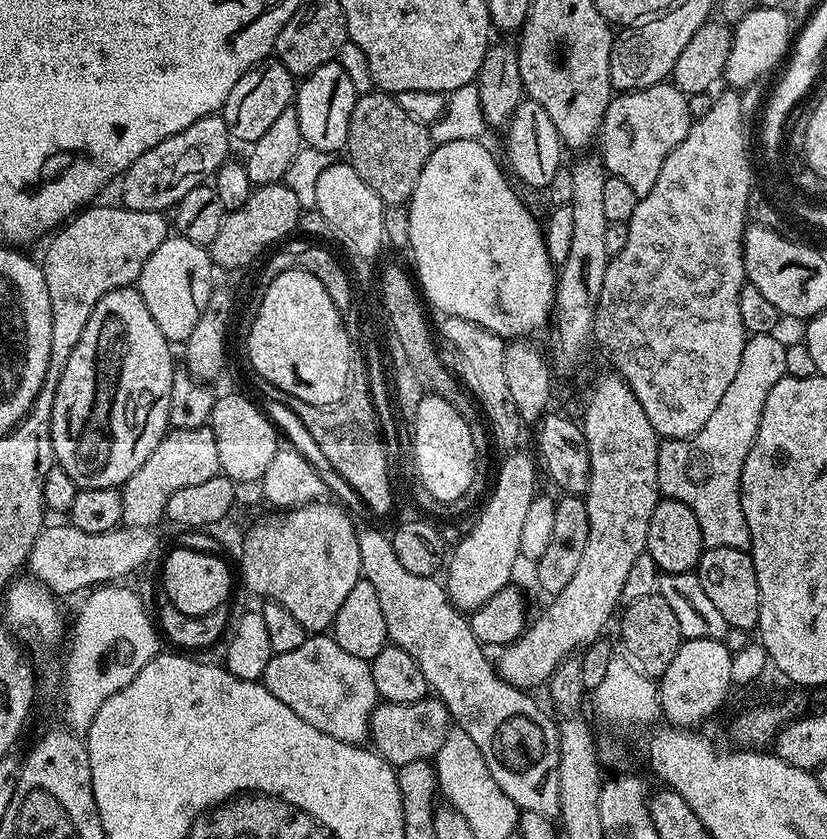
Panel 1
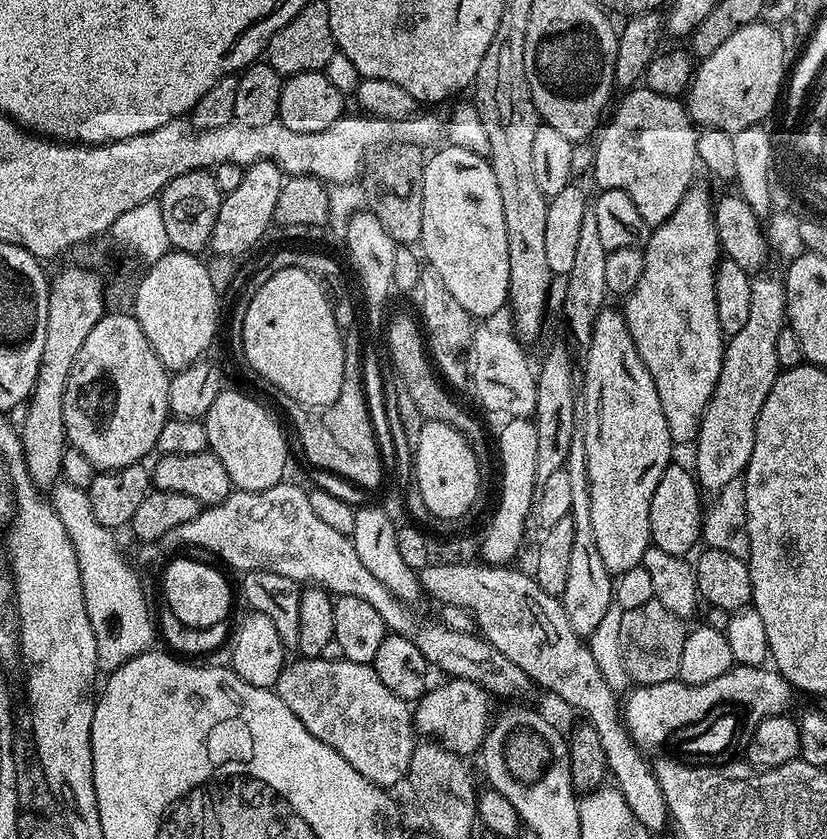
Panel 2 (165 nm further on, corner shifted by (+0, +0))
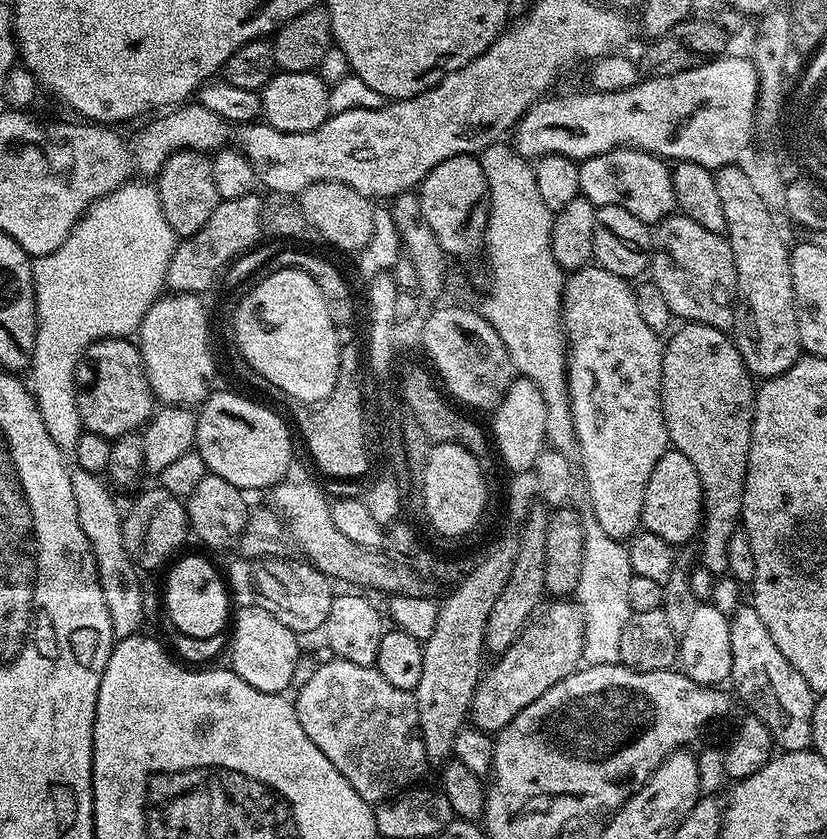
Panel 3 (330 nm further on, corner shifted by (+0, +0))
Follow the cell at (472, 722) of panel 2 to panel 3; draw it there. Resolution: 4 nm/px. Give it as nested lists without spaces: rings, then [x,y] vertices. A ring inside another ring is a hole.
[[[564,598],[546,608],[520,631],[518,639],[506,651],[495,657],[496,665],[481,675],[470,709],[471,723],[481,732],[495,734],[502,731],[526,710],[526,706],[530,706],[530,702],[542,698],[550,686],[562,682],[562,678],[581,667],[584,660],[583,612]]]

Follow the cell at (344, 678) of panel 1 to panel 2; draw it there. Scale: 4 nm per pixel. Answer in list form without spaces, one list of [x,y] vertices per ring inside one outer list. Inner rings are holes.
[[[296,658],[296,661],[285,663],[282,674],[274,689],[277,696],[294,710],[294,714],[326,746],[338,750],[362,778],[370,778],[379,788],[395,789],[395,784],[405,779],[410,766],[412,751],[418,743],[418,733],[414,727],[414,712],[409,701],[398,698],[386,686],[382,686],[382,678],[378,678],[371,664],[359,664],[343,658]]]

